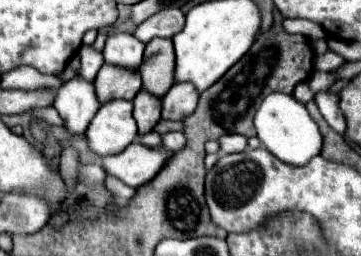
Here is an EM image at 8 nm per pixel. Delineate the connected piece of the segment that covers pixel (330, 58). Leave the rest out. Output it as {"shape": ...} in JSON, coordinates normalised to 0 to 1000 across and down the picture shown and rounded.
{"shape":[[[906,195],[900,211],[889,211],[889,219],[878,219],[873,227],[873,273],[889,273],[889,281],[911,281],[911,273],[922,273],[922,266],[939,266],[939,258],[950,258],[956,250],[956,227],[945,219],[945,211],[934,211],[934,203],[922,203],[922,195]]]}

